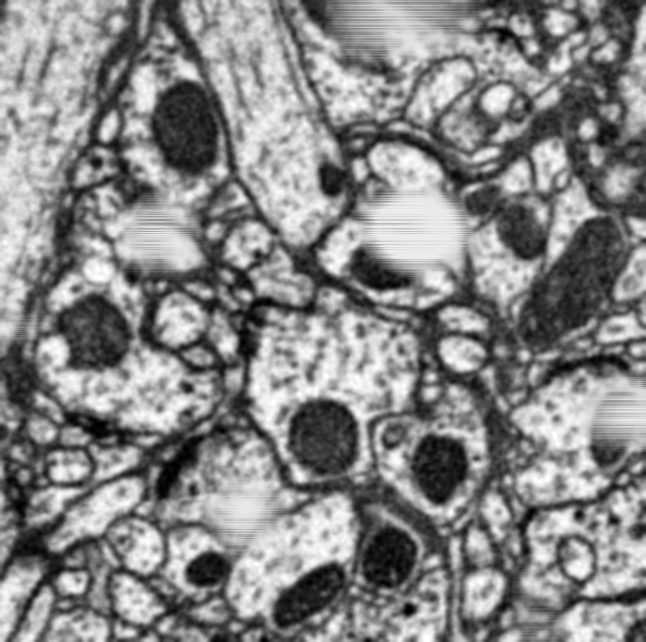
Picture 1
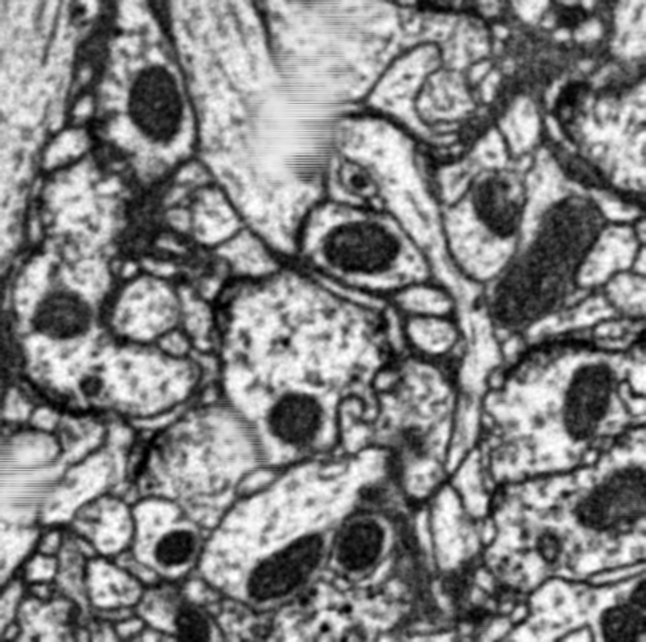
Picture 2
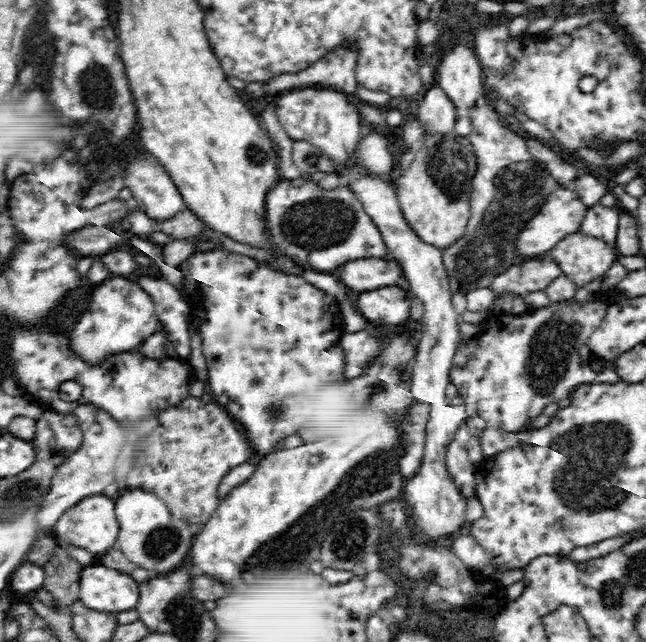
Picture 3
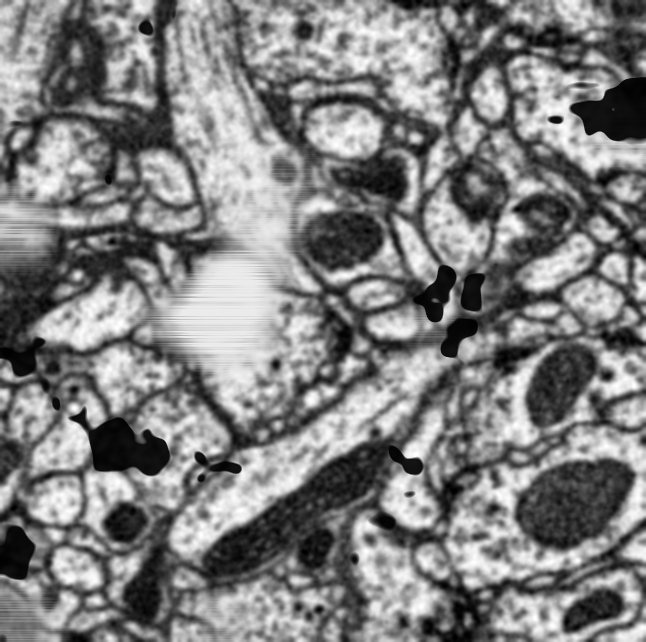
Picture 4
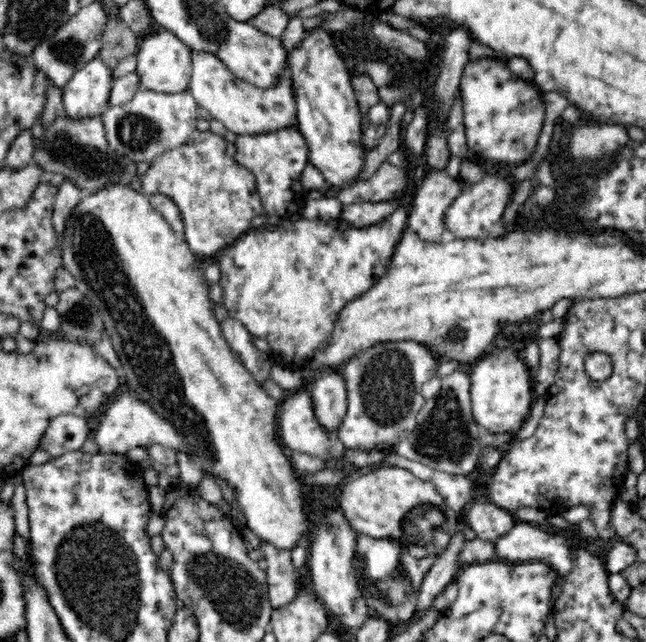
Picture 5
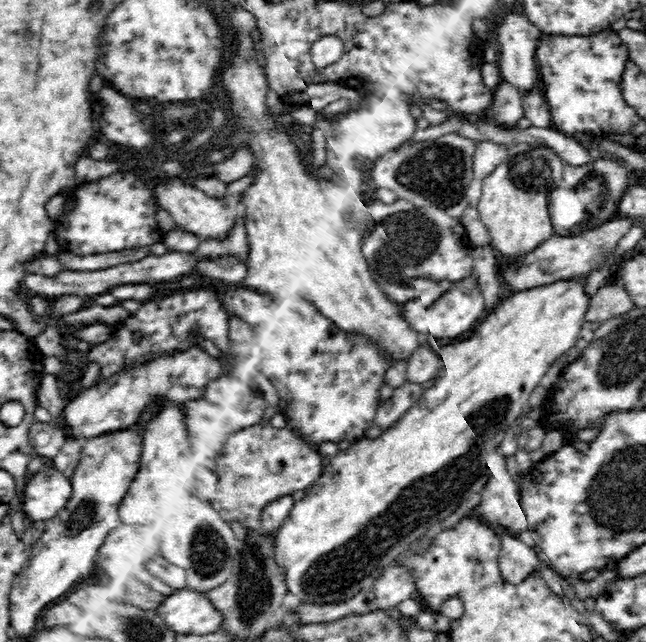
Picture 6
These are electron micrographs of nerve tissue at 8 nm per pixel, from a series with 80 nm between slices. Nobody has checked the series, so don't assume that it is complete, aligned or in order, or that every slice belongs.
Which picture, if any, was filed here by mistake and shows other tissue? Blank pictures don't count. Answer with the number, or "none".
none

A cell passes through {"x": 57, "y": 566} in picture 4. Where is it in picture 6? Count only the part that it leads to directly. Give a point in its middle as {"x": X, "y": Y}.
{"x": 189, "y": 613}

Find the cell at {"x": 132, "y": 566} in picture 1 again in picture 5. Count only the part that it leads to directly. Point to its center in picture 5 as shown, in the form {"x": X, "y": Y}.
{"x": 163, "y": 64}

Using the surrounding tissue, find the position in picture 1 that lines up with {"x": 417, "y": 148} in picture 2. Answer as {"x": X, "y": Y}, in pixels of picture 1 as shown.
{"x": 446, "y": 166}

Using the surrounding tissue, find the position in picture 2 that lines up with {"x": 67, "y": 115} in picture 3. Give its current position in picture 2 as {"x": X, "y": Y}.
{"x": 123, "y": 124}

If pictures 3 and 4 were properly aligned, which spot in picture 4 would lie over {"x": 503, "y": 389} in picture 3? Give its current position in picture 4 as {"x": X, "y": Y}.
{"x": 503, "y": 422}

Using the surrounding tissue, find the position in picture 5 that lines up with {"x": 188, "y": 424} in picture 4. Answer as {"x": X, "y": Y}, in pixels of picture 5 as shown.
{"x": 221, "y": 208}

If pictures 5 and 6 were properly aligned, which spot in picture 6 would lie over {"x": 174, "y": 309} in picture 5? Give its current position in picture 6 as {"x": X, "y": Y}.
{"x": 376, "y": 484}

